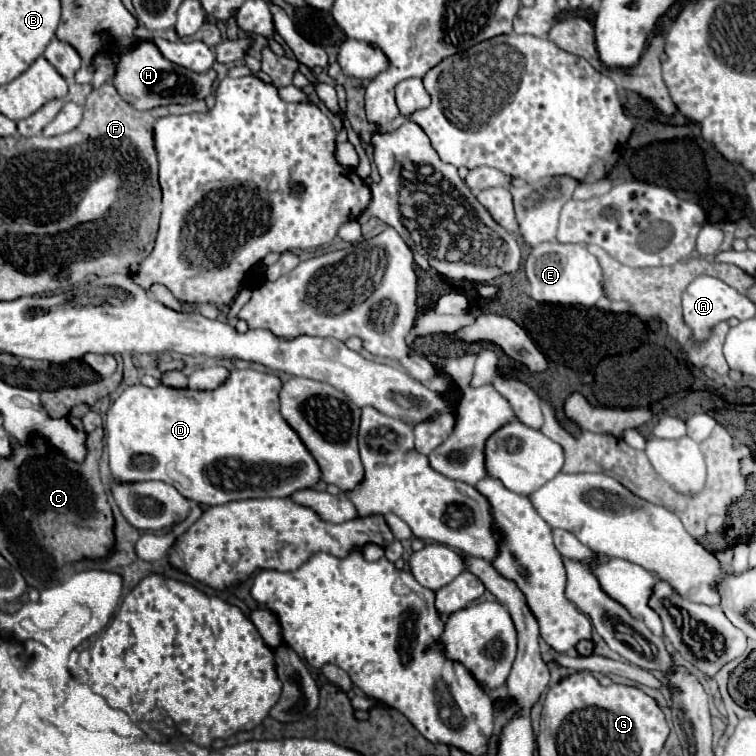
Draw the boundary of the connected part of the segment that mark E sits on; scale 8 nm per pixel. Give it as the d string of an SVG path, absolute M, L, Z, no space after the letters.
M549 241L533 247L529 257L525 259L525 275L529 281L529 297L539 303L593 307L599 297L603 297L601 267L583 245L563 245L557 241Z

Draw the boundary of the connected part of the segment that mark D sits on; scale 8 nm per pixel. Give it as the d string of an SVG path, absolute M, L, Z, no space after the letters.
M235 369L231 371L231 377L213 391L171 389L165 385L155 389L143 385L127 387L109 407L105 419L113 477L117 481L165 481L189 501L205 507L253 497L285 499L295 491L315 487L321 481L321 469L301 437L279 413L281 385L283 383L277 375L255 369Z

